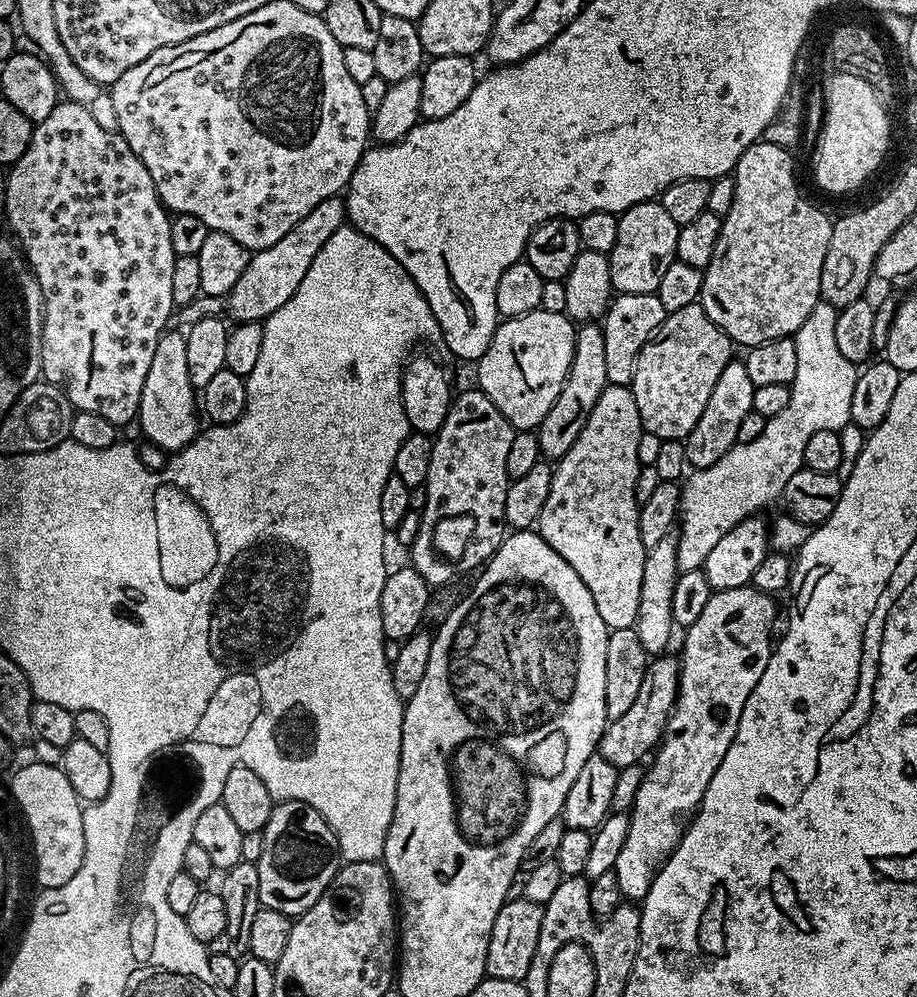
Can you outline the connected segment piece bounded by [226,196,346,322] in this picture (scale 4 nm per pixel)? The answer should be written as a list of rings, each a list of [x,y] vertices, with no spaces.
[[[340,196],[326,198],[326,202],[318,202],[286,238],[278,238],[274,246],[253,251],[248,258],[246,270],[242,270],[242,278],[234,282],[226,297],[227,315],[233,316],[233,321],[246,320],[267,321],[270,314],[281,308],[292,297],[294,290],[300,288],[302,278],[306,278],[306,270],[316,262],[318,250],[324,246],[326,238],[334,234],[334,230],[345,227],[346,204]]]

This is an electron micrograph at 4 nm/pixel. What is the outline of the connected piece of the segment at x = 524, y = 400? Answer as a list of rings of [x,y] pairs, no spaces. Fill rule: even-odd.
[[[537,310],[530,314],[522,314],[521,316],[509,316],[501,319],[496,326],[496,333],[490,338],[490,346],[486,346],[486,354],[482,354],[482,358],[475,365],[476,380],[479,391],[486,394],[486,398],[490,398],[490,402],[494,402],[494,406],[498,406],[498,410],[505,416],[512,424],[513,429],[516,430],[536,430],[539,429],[542,418],[546,418],[546,414],[550,410],[550,406],[554,406],[554,402],[558,398],[558,394],[562,390],[562,386],[566,382],[566,374],[572,365],[574,358],[574,342],[576,341],[577,325],[569,320],[567,315],[563,312],[545,312]]]

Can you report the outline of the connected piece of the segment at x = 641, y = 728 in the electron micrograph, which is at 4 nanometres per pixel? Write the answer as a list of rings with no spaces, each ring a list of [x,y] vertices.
[[[661,654],[649,663],[648,672],[642,678],[642,690],[638,690],[638,698],[634,698],[634,706],[630,706],[622,718],[611,721],[600,738],[599,755],[605,756],[618,770],[641,763],[643,756],[647,757],[661,743],[664,727],[676,705],[676,693],[680,691],[680,662],[675,655],[668,655]]]

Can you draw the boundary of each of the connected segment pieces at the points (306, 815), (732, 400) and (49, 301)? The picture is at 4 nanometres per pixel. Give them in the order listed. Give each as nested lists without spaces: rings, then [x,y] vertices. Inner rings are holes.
[[[281,800],[273,807],[263,833],[262,858],[255,863],[261,905],[298,917],[322,898],[342,867],[334,830],[314,806],[301,800]]]
[[[733,358],[714,385],[710,402],[706,402],[706,410],[702,410],[702,418],[694,422],[694,430],[690,430],[686,438],[686,458],[693,469],[714,466],[722,454],[726,454],[738,443],[738,426],[742,426],[742,418],[746,418],[746,414],[753,412],[755,389],[756,384],[750,382],[750,374],[746,371],[743,359]]]
[[[58,102],[54,110],[50,110],[49,116],[33,127],[30,146],[26,146],[26,154],[22,154],[22,158],[18,158],[18,162],[7,169],[8,185],[4,188],[4,216],[12,227],[11,235],[15,243],[20,245],[20,250],[28,259],[34,278],[38,278],[38,286],[42,290],[44,321],[40,371],[43,379],[47,383],[57,384],[66,394],[73,409],[90,414],[102,414],[102,418],[110,418],[110,422],[124,426],[131,420],[133,423],[137,419],[142,386],[146,382],[146,373],[150,371],[150,358],[154,358],[154,346],[158,346],[172,318],[174,305],[170,294],[170,278],[177,256],[174,254],[174,246],[170,246],[170,213],[161,202],[160,195],[156,193],[154,178],[150,178],[150,170],[142,166],[138,154],[130,150],[130,146],[122,139],[119,131],[107,132],[92,111],[93,109],[87,104]]]

